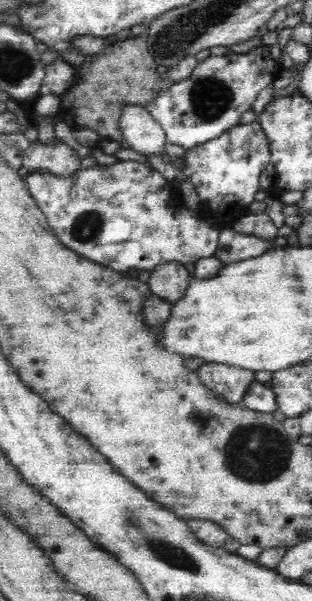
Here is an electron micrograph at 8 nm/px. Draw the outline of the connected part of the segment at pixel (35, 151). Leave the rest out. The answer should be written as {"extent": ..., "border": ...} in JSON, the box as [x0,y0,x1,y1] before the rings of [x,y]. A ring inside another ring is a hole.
{"extent":[22,140,82,179],"border":[[[37,140],[30,143],[29,148],[24,152],[22,166],[29,175],[45,171],[60,179],[71,179],[81,169],[81,157],[82,155],[67,143],[49,147]]]}

